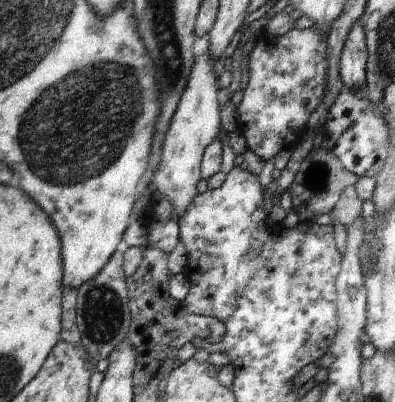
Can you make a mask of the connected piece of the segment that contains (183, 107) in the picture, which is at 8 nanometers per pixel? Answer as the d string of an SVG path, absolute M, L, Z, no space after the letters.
M209 51L195 56L189 81L178 107L171 117L169 129L161 143L161 161L154 173L154 183L158 193L161 193L171 205L178 217L187 211L193 197L198 194L197 183L201 177L200 163L205 149L218 137L221 129L219 101L217 101L217 77L213 73L215 59L209 57Z

